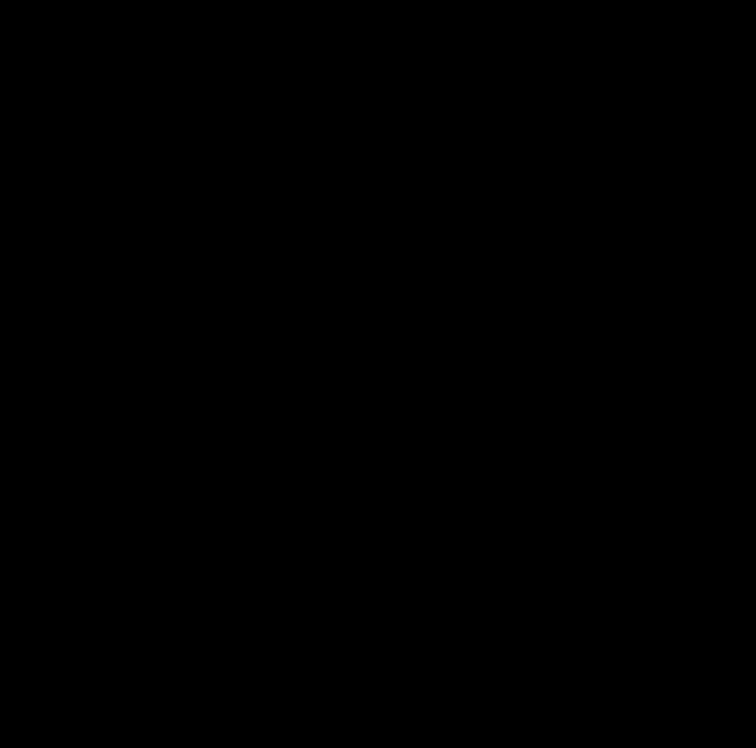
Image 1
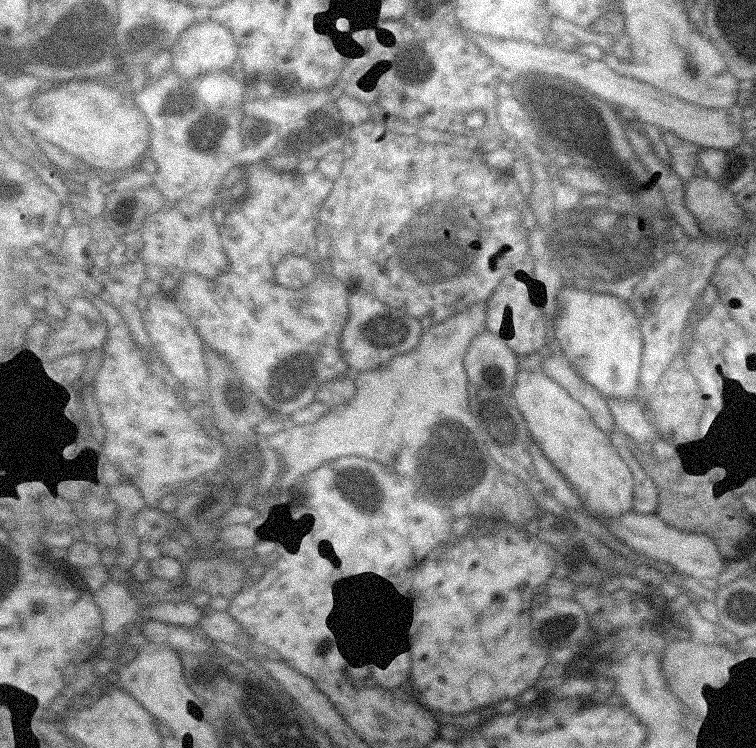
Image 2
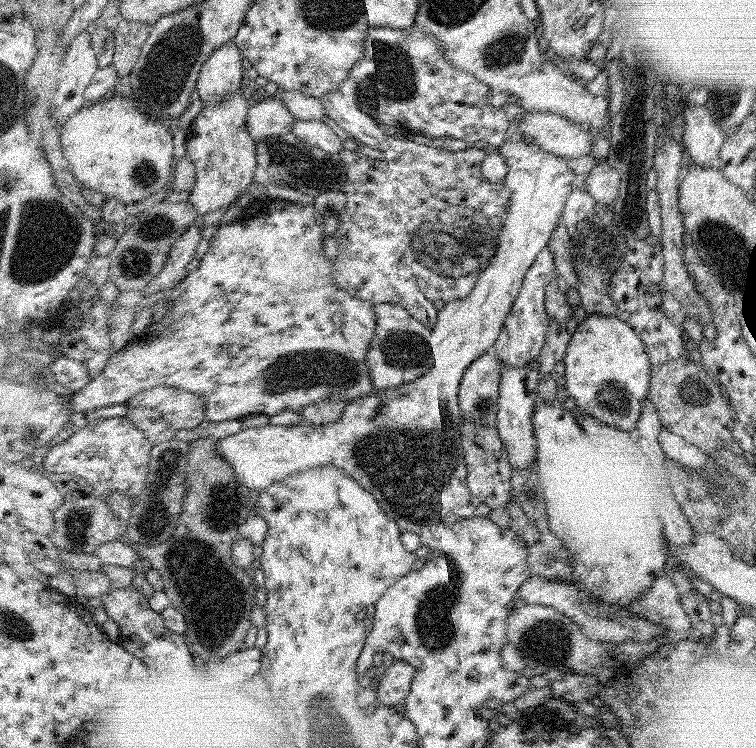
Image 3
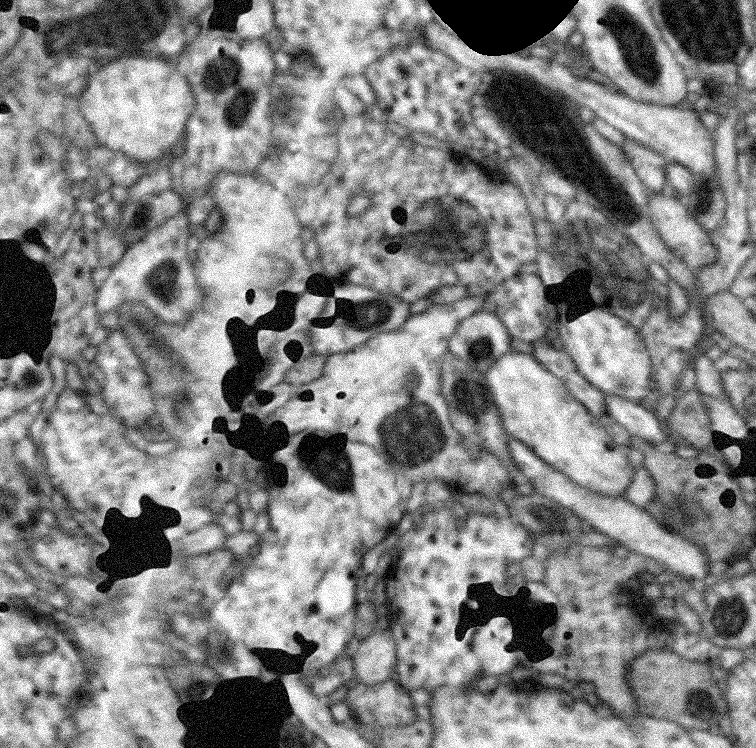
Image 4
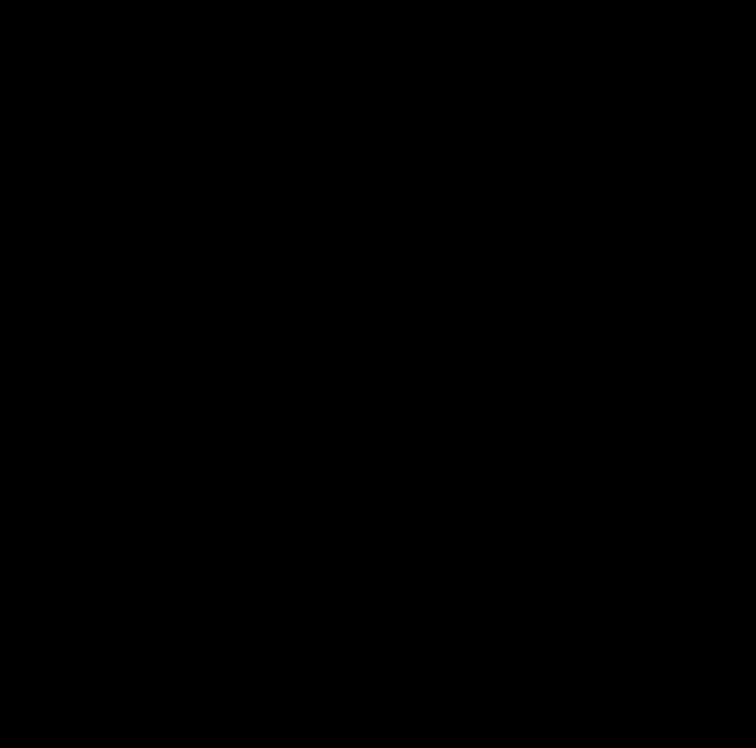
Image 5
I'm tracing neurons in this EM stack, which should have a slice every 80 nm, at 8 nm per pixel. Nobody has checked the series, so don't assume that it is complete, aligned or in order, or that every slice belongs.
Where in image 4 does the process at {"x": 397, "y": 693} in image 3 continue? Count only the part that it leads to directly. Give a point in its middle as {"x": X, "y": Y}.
{"x": 375, "y": 660}

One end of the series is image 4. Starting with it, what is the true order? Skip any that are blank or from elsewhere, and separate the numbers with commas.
4, 2, 3

